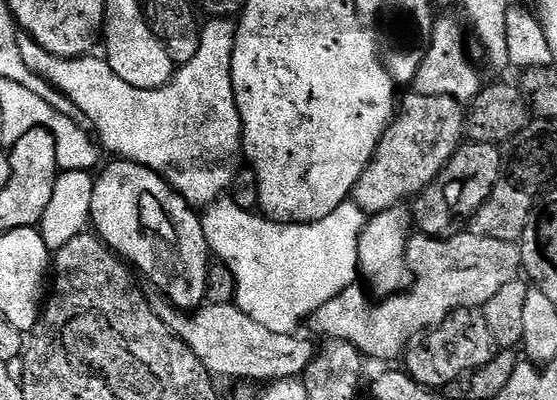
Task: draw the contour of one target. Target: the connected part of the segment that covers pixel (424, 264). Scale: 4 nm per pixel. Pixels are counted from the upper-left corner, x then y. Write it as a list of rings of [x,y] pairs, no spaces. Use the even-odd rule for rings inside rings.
[[[469,230],[462,232],[441,240],[420,232],[412,235],[407,242],[406,250],[407,265],[412,274],[412,283],[407,292],[386,297],[379,302],[379,305],[372,306],[365,296],[367,292],[362,285],[347,287],[341,294],[331,298],[329,302],[325,302],[312,313],[309,317],[312,330],[321,336],[320,338],[349,342],[370,361],[373,359],[389,362],[398,357],[400,359],[419,336],[447,320],[455,310],[482,309],[503,286],[518,279],[522,269],[522,251],[516,244],[501,242],[500,239],[495,238],[481,238],[480,235],[474,235]]]

